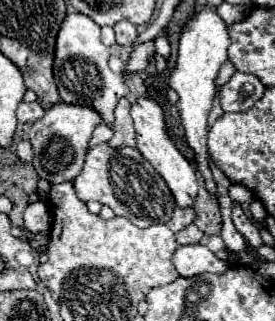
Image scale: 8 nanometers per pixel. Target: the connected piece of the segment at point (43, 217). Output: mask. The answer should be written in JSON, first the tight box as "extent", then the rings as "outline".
{"extent":[22,202,50,234],"outline":[[[42,202],[30,204],[30,206],[24,210],[22,218],[24,218],[26,230],[30,230],[30,232],[34,232],[34,234],[36,234],[36,232],[48,232],[48,230],[50,230],[50,212],[48,212],[46,204],[42,204]]]}

